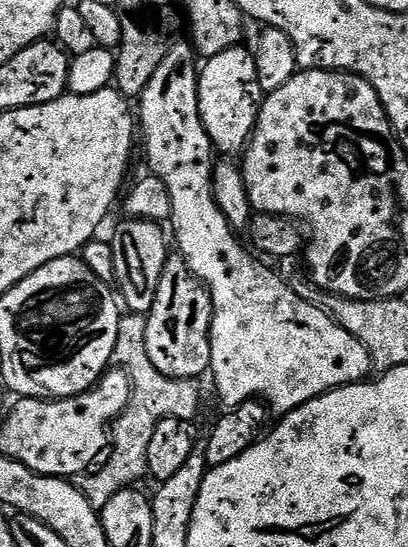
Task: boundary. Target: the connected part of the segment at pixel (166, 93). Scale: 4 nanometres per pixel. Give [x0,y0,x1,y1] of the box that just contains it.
[136,55,372,415]

